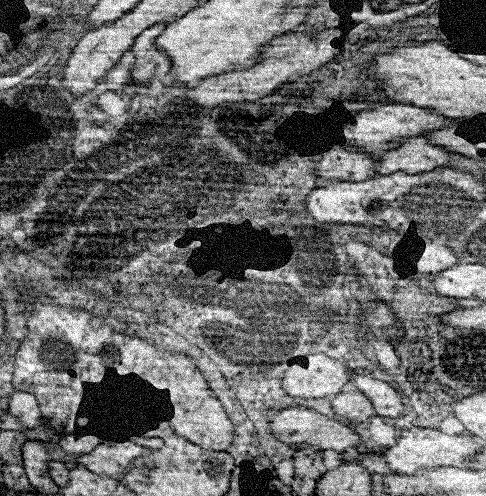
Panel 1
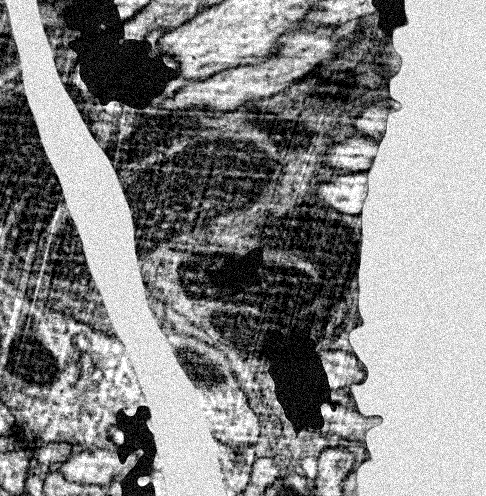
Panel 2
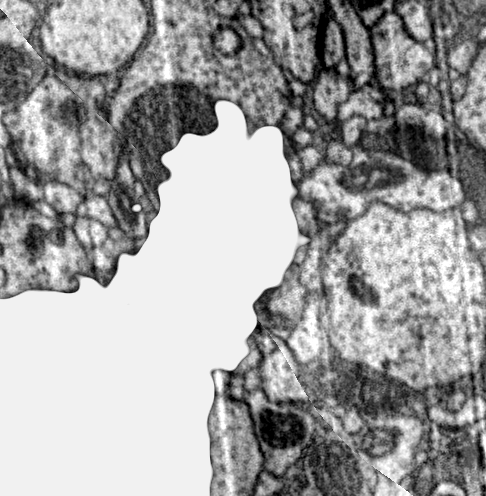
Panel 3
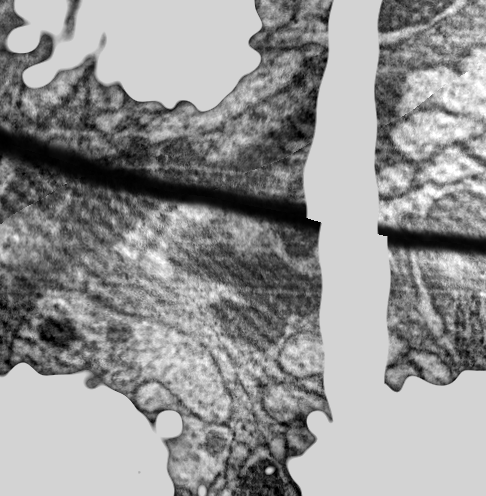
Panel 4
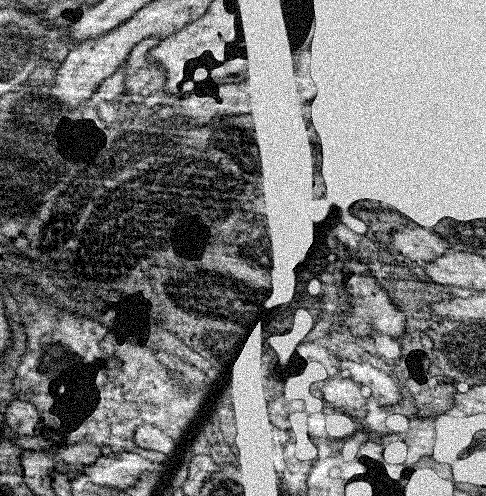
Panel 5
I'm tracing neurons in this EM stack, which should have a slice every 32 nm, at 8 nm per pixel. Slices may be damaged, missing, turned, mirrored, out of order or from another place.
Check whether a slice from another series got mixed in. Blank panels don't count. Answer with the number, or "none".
3

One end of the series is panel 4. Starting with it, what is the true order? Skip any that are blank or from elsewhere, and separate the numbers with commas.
4, 1, 5, 2

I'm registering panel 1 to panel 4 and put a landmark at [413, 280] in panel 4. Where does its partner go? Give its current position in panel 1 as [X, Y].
[364, 312]

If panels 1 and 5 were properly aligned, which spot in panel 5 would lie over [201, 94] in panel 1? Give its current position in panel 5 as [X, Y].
[196, 105]

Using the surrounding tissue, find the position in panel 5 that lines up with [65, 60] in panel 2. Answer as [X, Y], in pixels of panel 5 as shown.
[43, 73]

